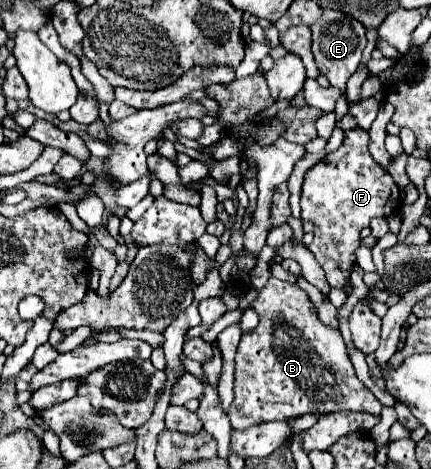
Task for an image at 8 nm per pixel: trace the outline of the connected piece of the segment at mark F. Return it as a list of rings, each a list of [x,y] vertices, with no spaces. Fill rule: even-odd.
[[[362,127],[346,131],[344,143],[332,151],[326,161],[316,163],[302,185],[302,219],[314,223],[314,241],[308,249],[322,265],[330,287],[344,289],[356,267],[356,251],[360,249],[360,229],[368,227],[374,217],[390,217],[400,211],[402,193],[390,173],[378,165],[368,151],[368,131]]]

